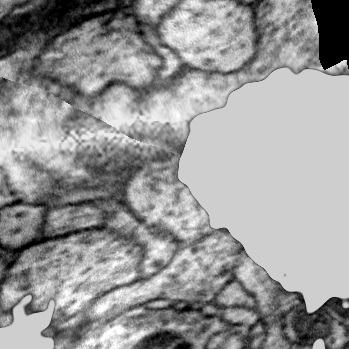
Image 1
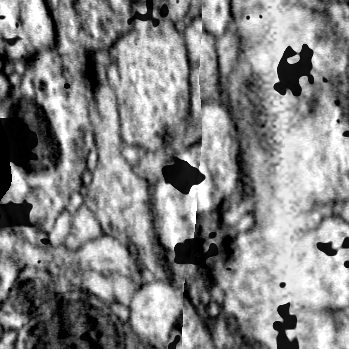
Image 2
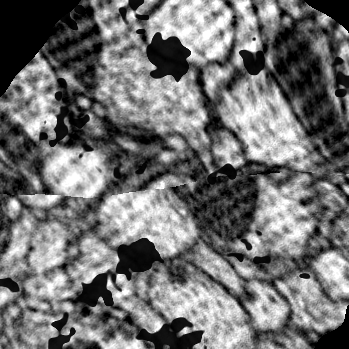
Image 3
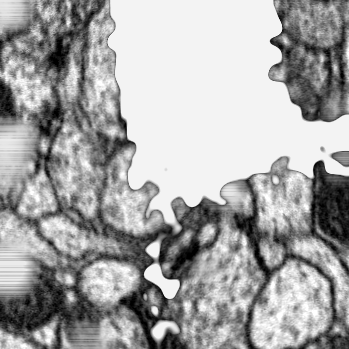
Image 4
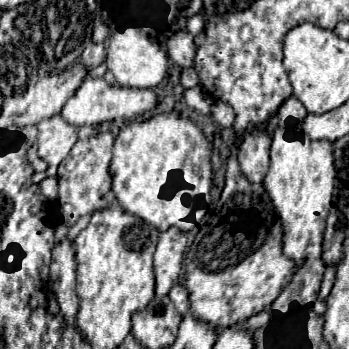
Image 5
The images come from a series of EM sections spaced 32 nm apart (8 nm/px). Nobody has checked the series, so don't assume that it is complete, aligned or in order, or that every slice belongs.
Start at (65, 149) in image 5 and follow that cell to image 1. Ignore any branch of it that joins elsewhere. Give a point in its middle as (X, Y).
(233, 293)

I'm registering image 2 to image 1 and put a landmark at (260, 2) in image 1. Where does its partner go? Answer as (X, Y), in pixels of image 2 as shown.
(348, 317)

